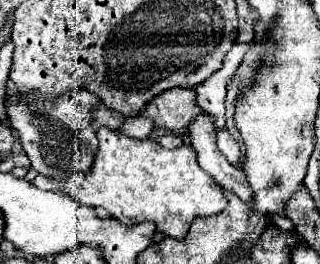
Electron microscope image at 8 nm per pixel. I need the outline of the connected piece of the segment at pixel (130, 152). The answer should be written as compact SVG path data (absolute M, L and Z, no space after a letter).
M104 126L98 128L96 136L100 144L86 176L74 172L66 179L56 180L38 174L32 184L40 190L64 192L86 206L102 206L126 226L150 220L160 232L172 238L186 238L192 218L218 214L226 208L222 188L198 166L192 146L166 150L156 140L128 138L120 130Z

